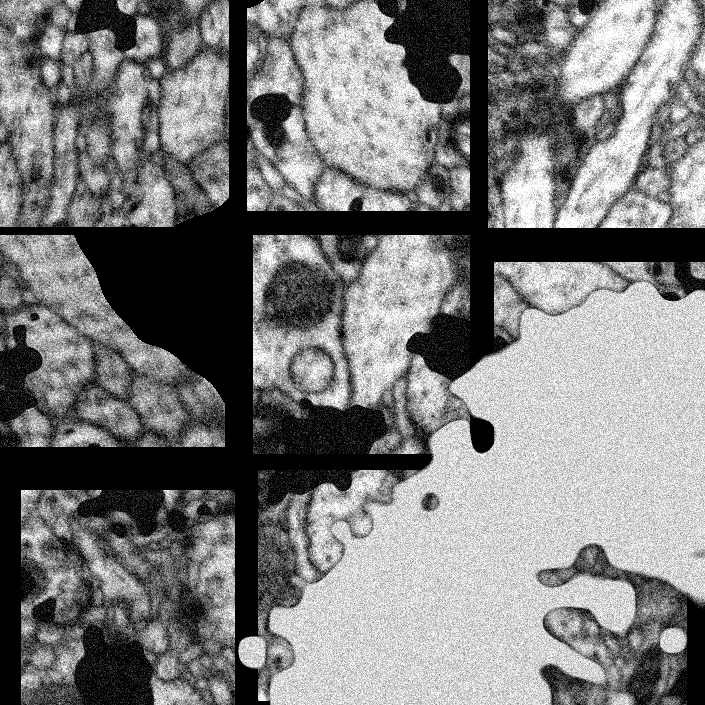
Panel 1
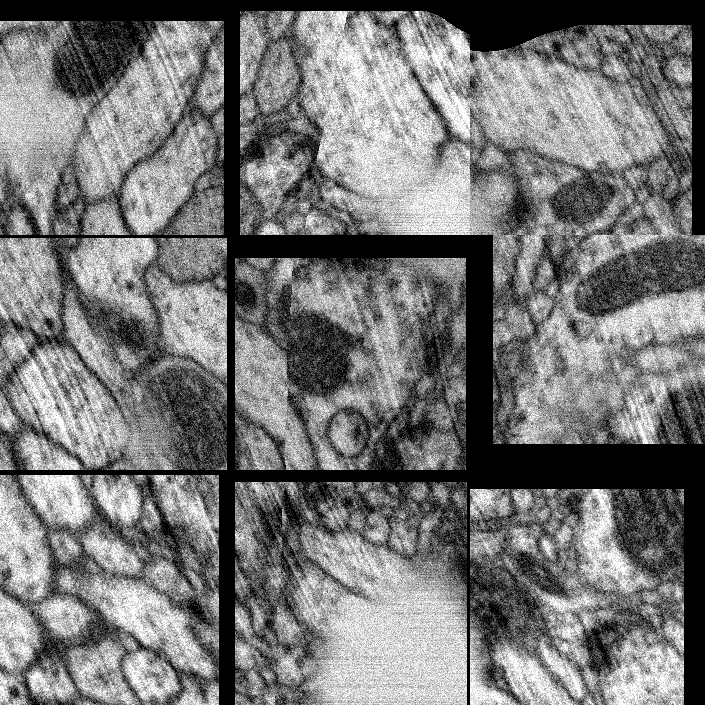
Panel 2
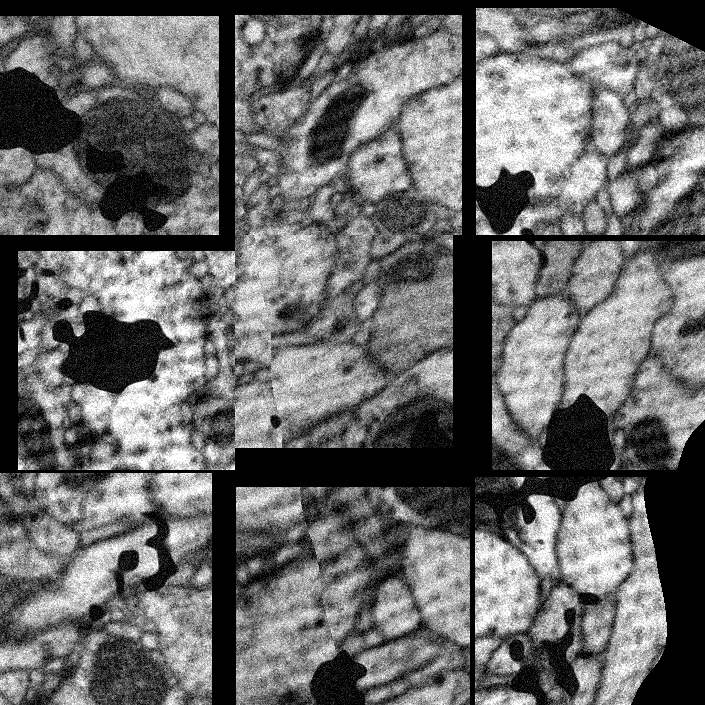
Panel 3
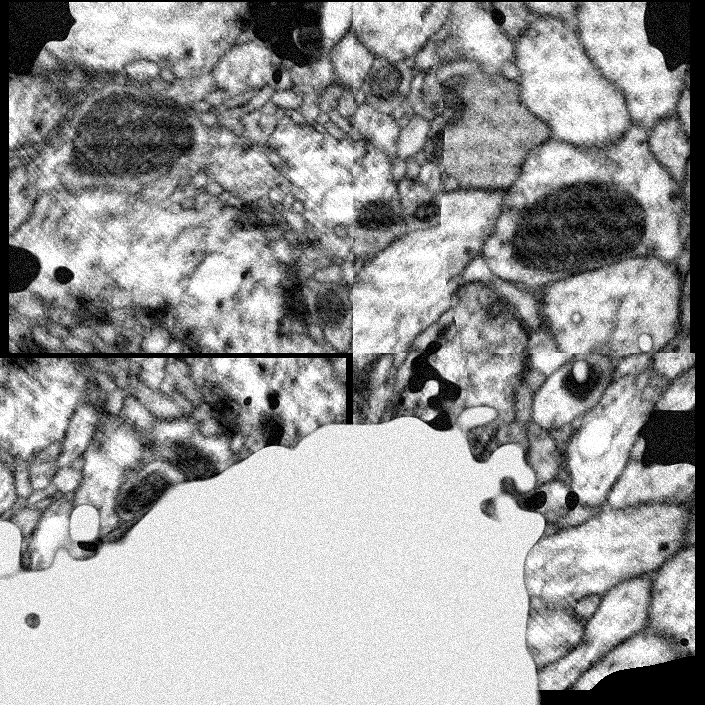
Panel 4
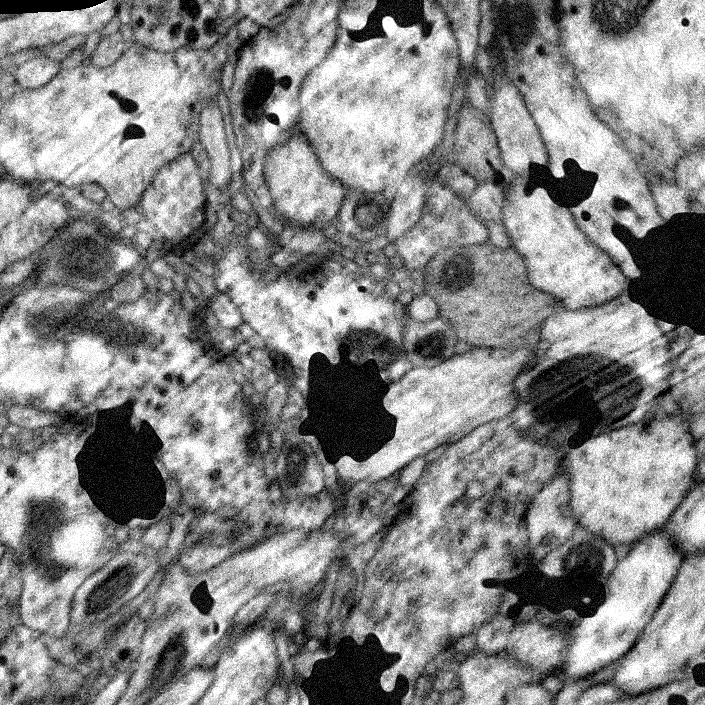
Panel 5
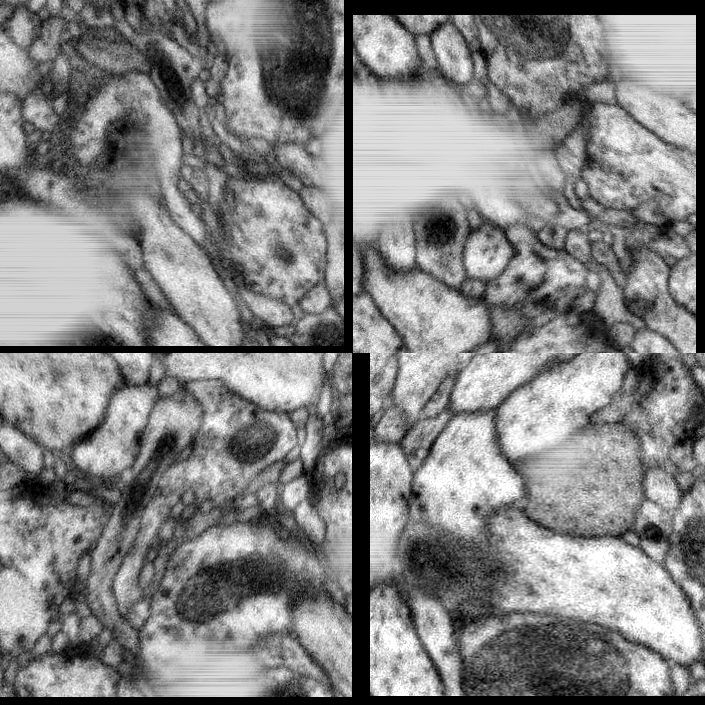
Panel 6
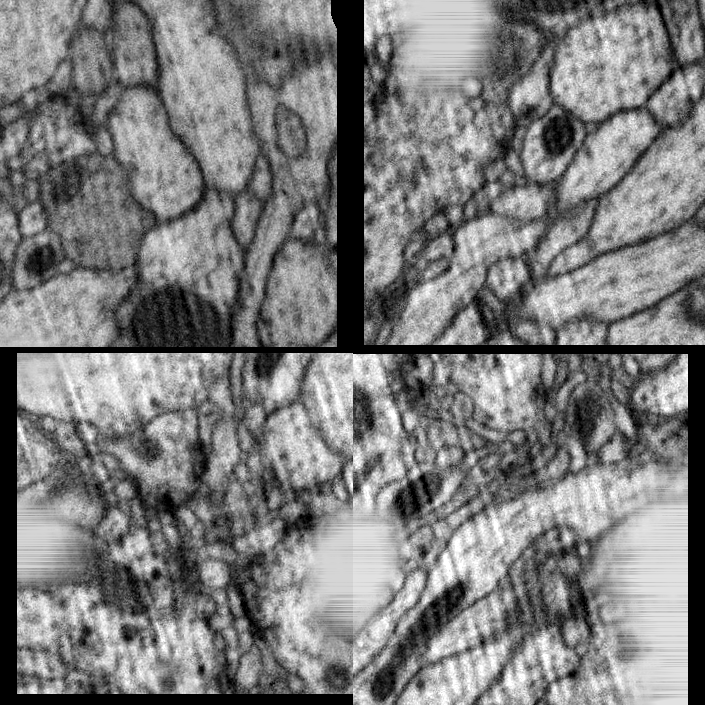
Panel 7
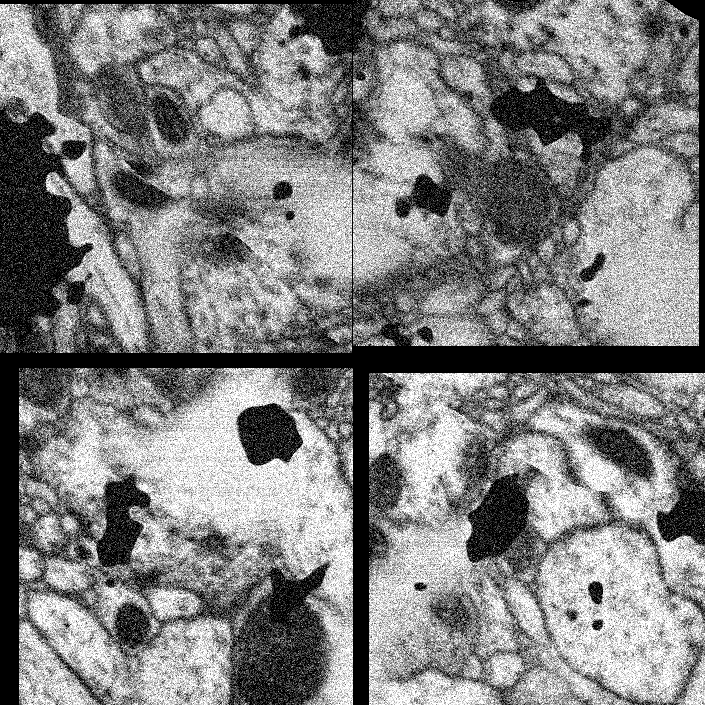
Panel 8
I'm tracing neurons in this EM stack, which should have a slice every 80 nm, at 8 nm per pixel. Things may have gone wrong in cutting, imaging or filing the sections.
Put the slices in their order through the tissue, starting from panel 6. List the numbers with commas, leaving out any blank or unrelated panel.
6, 2, 1, 7, 5, 8, 4, 3

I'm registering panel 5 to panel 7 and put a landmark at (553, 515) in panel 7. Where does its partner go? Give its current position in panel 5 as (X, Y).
(263, 577)

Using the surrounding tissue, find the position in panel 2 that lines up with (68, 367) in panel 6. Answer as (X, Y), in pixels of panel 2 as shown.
(406, 130)

